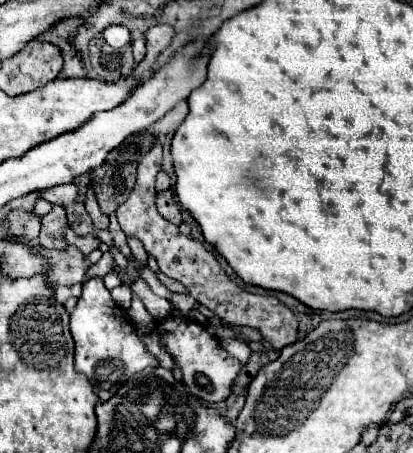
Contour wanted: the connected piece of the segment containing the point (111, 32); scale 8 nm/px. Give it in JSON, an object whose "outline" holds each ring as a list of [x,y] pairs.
{"outline":[[[108,26],[104,30],[104,40],[112,46],[112,48],[124,48],[130,44],[130,32],[124,26]]]}

